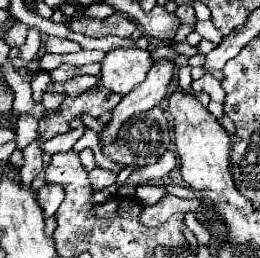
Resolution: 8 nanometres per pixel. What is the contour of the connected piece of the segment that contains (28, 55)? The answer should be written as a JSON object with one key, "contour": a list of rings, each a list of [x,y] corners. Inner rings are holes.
{"contour":[[[30,29],[24,45],[20,48],[19,58],[24,60],[34,60],[38,54],[40,46],[41,32],[37,29]]]}

